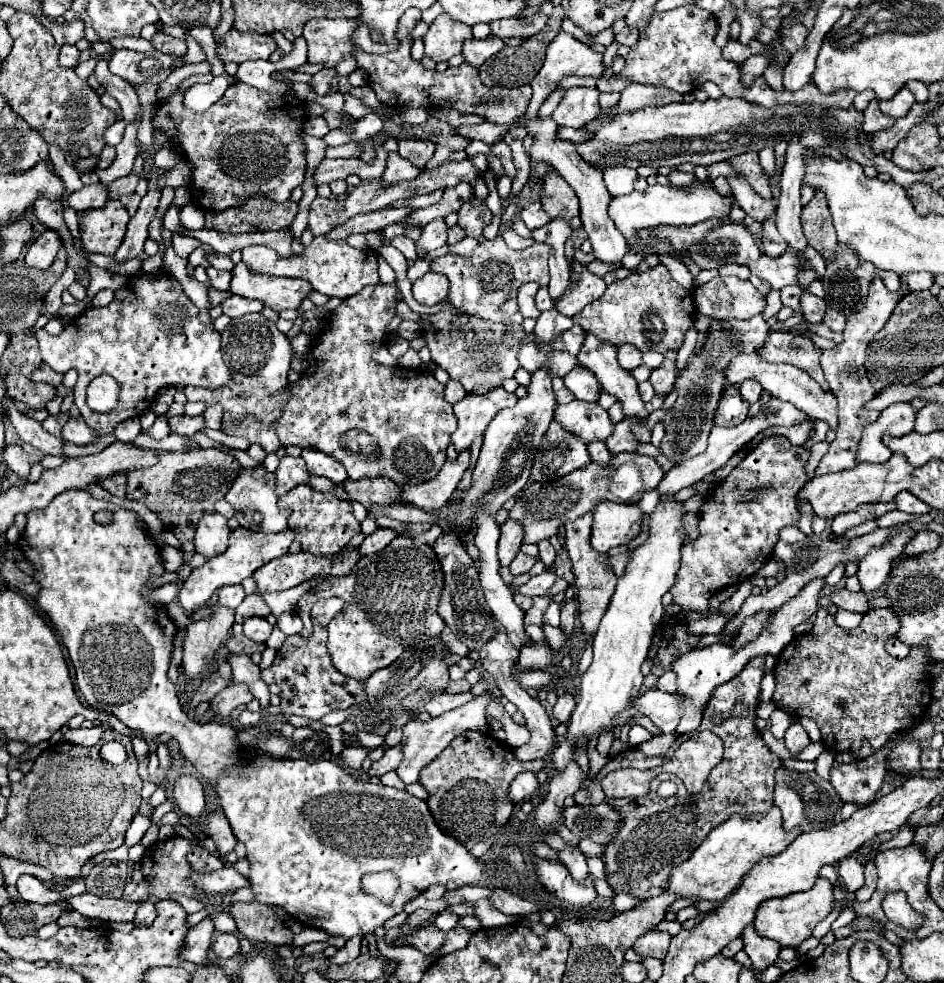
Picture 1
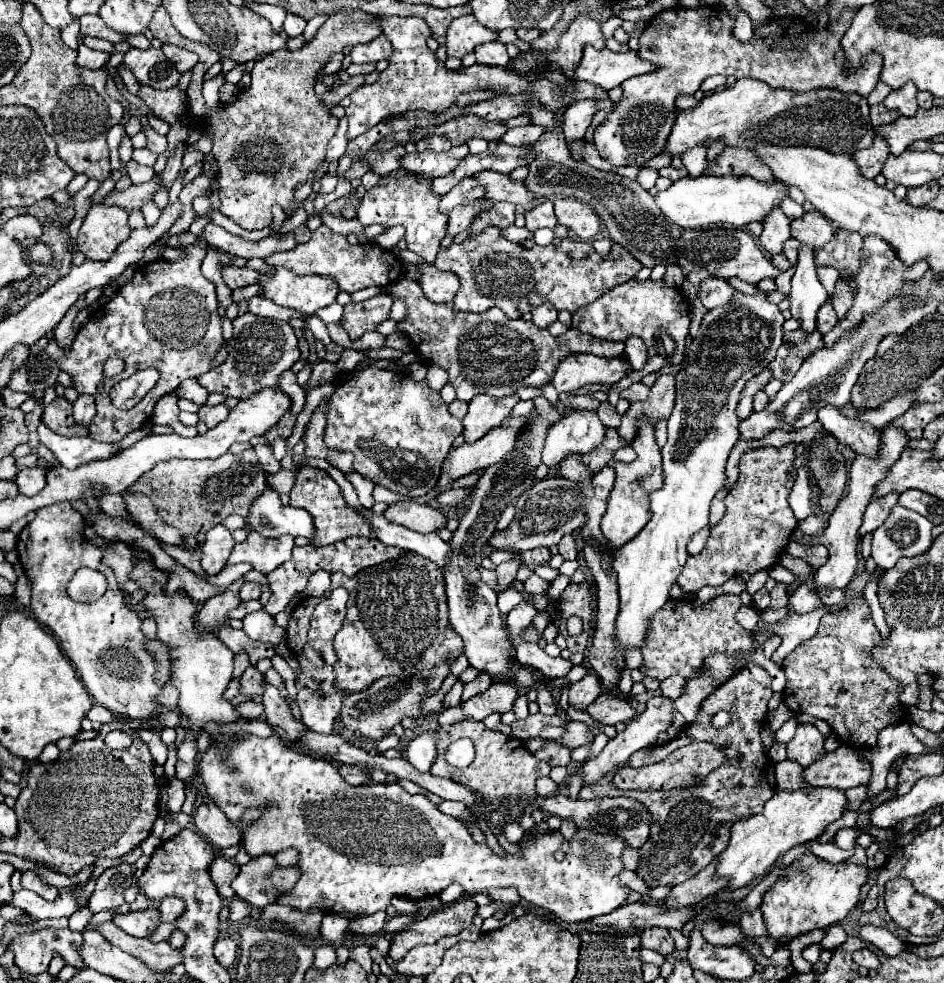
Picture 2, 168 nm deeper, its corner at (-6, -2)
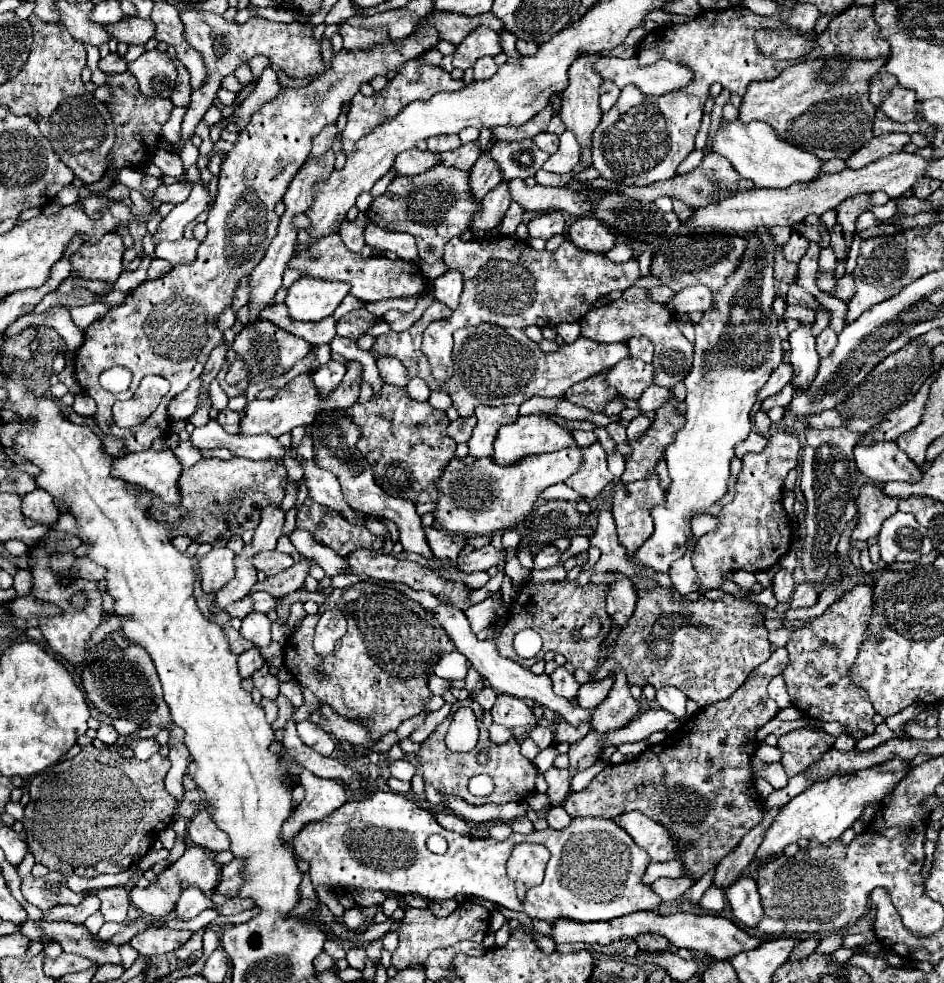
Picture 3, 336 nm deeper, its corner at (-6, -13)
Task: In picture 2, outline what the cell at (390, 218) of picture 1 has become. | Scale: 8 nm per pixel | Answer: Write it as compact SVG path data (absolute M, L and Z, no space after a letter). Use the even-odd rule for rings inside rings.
M411 176L411 180L387 180L387 184L377 184L371 192L365 194L357 218L363 226L381 224L389 228L393 224L401 224L407 230L407 246L411 252L419 254L425 262L433 264L435 256L441 248L441 240L447 236L447 214L439 212L441 196L431 190L431 180L419 180L419 176Z

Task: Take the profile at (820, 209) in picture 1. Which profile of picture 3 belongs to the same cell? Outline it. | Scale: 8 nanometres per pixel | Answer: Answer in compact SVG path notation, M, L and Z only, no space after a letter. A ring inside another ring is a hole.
M791 233L791 239L785 243L785 247L783 247L783 255L787 257L787 259L791 259L793 263L797 263L803 255L805 255L805 251L809 249L809 241L807 239L803 239L799 233Z

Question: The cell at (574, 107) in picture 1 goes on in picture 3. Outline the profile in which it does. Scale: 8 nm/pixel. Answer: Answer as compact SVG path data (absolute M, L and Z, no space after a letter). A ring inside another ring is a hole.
M567 129L563 135L559 135L559 151L547 159L543 169L551 173L569 173L579 161L579 149L581 147L577 143L575 133Z

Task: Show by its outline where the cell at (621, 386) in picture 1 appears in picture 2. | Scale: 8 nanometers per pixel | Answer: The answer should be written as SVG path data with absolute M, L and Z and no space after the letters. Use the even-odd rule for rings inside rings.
M639 418L639 430L637 438L633 440L633 450L637 452L637 458L631 464L615 464L615 488L611 490L609 502L607 502L607 512L601 520L601 530L605 538L609 538L617 548L627 544L631 538L635 538L643 526L651 520L651 510L649 510L649 494L659 490L663 484L663 470L661 470L661 452L655 444L653 436L653 424L647 418Z

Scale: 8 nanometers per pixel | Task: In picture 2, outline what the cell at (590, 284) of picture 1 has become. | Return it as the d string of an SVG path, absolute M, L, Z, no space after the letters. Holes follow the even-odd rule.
M495 226L440 250L433 266L459 276L461 288L453 300L453 308L457 312L485 312L497 306L509 318L521 318L525 312L531 312L547 300L555 306L555 310L575 312L603 296L607 290L635 278L643 268L639 260L635 260L619 244L615 244L607 256L599 256L591 244L571 238L553 240L547 246L525 248L523 244L503 238Z

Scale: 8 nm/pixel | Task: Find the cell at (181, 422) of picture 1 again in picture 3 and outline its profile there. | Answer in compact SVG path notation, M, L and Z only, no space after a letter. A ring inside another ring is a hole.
M223 409L223 411L217 415L217 423L219 423L227 433L237 435L237 433L239 433L239 419L241 419L241 417L243 417L243 413Z

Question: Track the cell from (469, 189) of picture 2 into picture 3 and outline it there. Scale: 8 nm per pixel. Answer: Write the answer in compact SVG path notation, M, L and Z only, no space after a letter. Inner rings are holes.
M483 151L481 157L477 159L477 163L473 165L471 173L469 173L469 193L471 193L471 197L475 201L481 201L501 181L503 179L499 175L499 169L495 167L495 163L491 163L491 159L487 159L487 151Z

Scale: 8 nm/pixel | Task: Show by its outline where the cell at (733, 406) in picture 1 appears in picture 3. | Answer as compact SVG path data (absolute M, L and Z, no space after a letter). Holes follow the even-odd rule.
M781 363L781 365L771 373L769 381L759 389L759 393L757 393L757 403L761 403L763 399L779 393L779 391L791 381L791 377L793 377L793 367L787 365L787 363Z

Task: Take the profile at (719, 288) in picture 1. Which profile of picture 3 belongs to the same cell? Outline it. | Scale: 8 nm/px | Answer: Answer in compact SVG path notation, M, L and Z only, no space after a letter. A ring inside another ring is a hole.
M703 285L687 287L687 289L679 291L673 297L673 301L667 303L667 307L677 313L689 313L689 311L705 313L705 311L713 309L713 293Z

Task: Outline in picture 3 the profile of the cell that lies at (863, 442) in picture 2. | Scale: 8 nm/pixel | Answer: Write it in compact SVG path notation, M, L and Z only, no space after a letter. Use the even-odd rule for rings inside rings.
M875 441L871 445L855 445L857 469L871 481L883 485L887 481L919 479L919 467L897 447L895 441Z

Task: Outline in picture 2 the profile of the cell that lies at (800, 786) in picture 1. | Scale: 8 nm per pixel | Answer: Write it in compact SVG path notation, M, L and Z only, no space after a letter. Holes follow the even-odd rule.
M791 760L775 762L775 778L779 790L811 790L807 784L803 784L803 766Z

